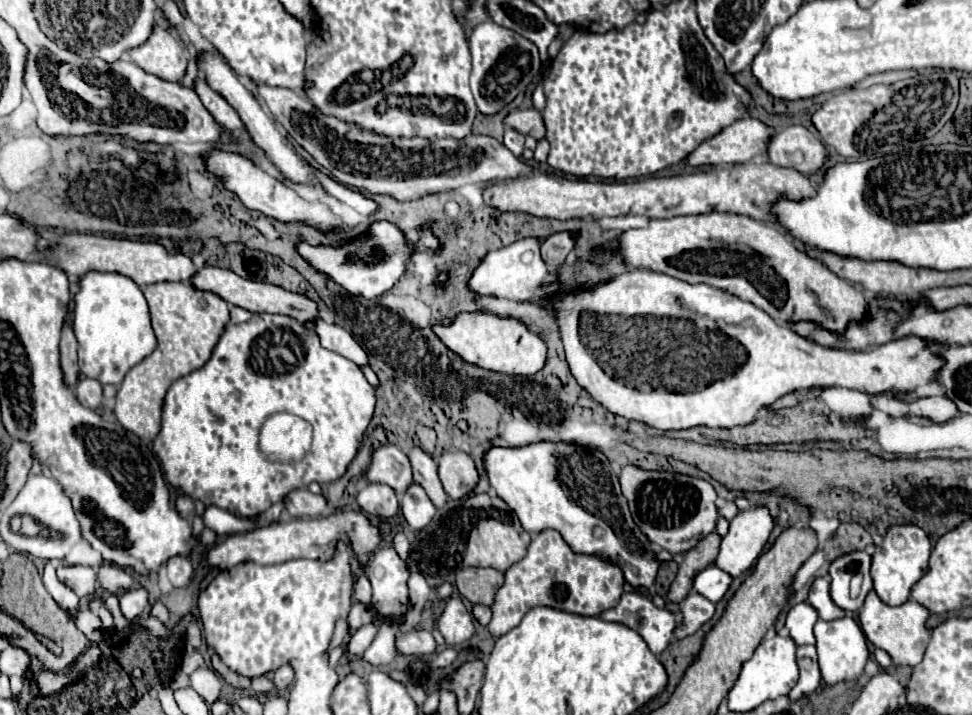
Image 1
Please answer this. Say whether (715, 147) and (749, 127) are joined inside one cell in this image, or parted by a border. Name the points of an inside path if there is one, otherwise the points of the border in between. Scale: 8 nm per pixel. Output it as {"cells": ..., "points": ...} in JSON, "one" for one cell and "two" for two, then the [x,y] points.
{"cells":"one","points":[[735,140]]}

